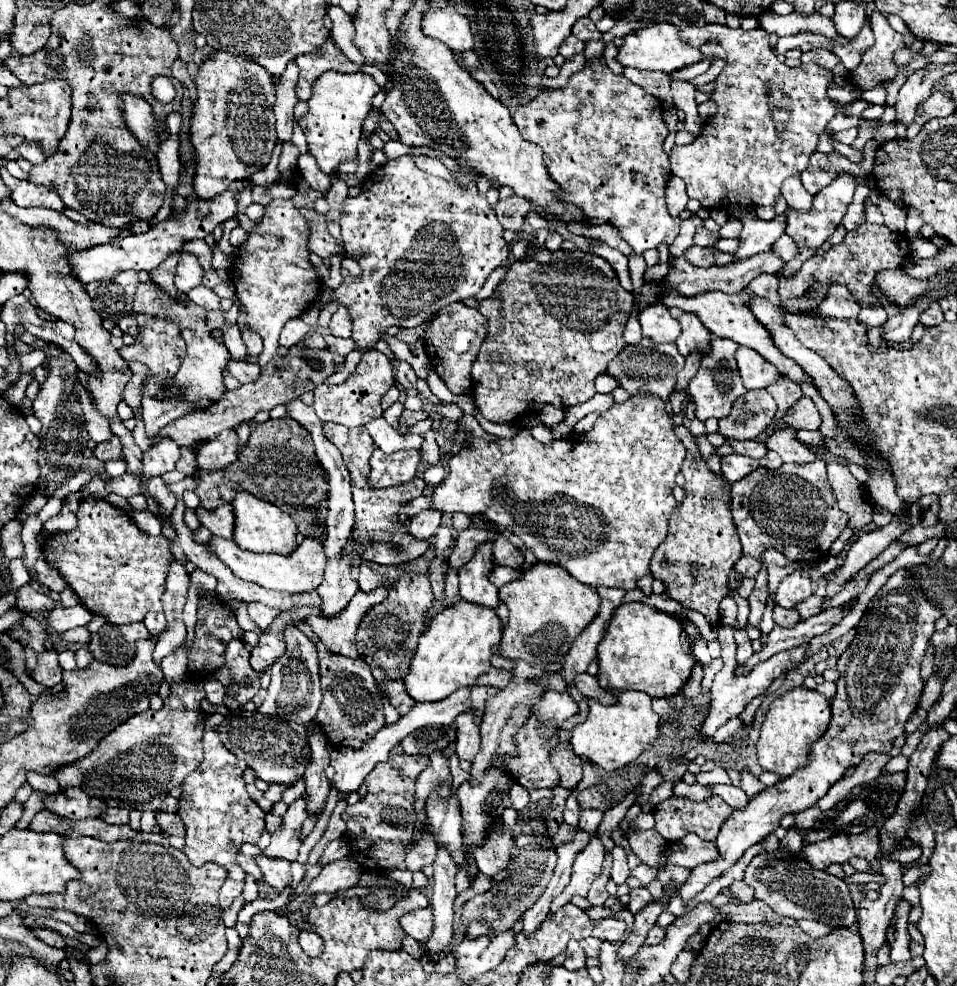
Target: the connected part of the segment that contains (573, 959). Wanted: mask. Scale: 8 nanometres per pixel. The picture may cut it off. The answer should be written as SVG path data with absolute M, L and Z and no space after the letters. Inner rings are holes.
M571 940L571 942L567 944L565 954L567 954L567 956L565 956L565 962L563 962L565 968L569 968L569 970L585 968L585 960L587 960L587 956L585 956L585 952L583 952L583 948L579 946L577 940Z

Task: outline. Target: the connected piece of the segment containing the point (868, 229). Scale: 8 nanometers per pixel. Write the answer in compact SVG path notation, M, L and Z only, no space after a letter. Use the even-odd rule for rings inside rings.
M863 222L857 230L847 232L845 240L841 244L837 244L837 246L831 246L831 250L825 252L823 256L811 256L809 260L805 260L801 270L795 276L783 276L781 272L775 272L775 276L779 280L781 300L803 296L803 292L809 290L815 282L821 282L821 284L845 284L847 288L851 288L851 292L855 292L855 300L859 300L859 304L863 304L863 306L883 304L889 312L893 312L897 306L891 304L889 300L877 298L877 294L871 292L869 288L871 288L871 280L875 278L877 270L899 268L907 254L909 254L909 240L903 234L891 232L887 226Z

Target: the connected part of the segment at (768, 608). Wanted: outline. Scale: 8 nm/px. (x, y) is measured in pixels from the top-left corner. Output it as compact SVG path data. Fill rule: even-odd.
M769 596L767 599L767 604L765 606L765 610L763 613L762 621L759 625L761 634L768 635L771 630L776 626L775 622L773 621L773 608L775 606L775 603L773 599Z

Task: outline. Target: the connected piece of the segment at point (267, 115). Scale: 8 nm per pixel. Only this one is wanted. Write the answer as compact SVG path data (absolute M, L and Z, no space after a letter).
M215 52L213 56L209 56L201 64L195 84L197 84L197 102L193 106L189 132L195 150L193 190L201 200L211 200L221 192L225 192L233 182L249 178L251 174L267 166L271 152L275 148L275 116L271 112L275 102L275 86L271 84L271 74L257 62L231 56L227 52Z

